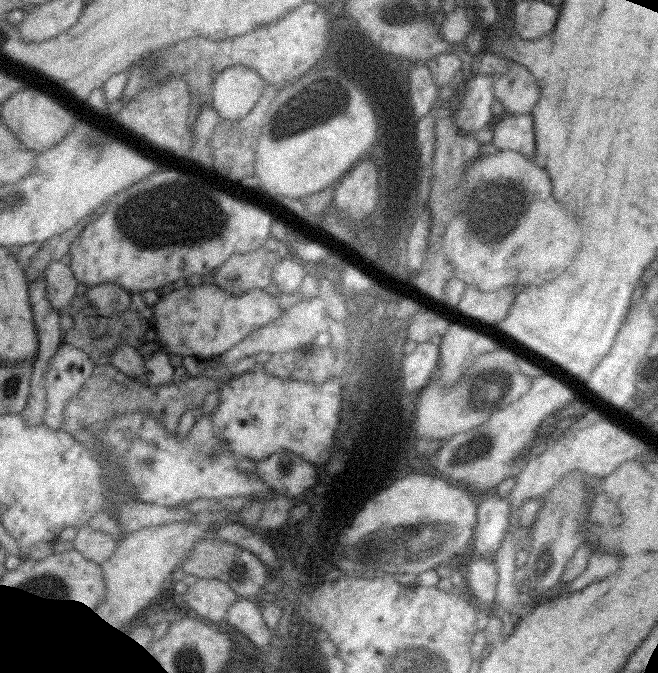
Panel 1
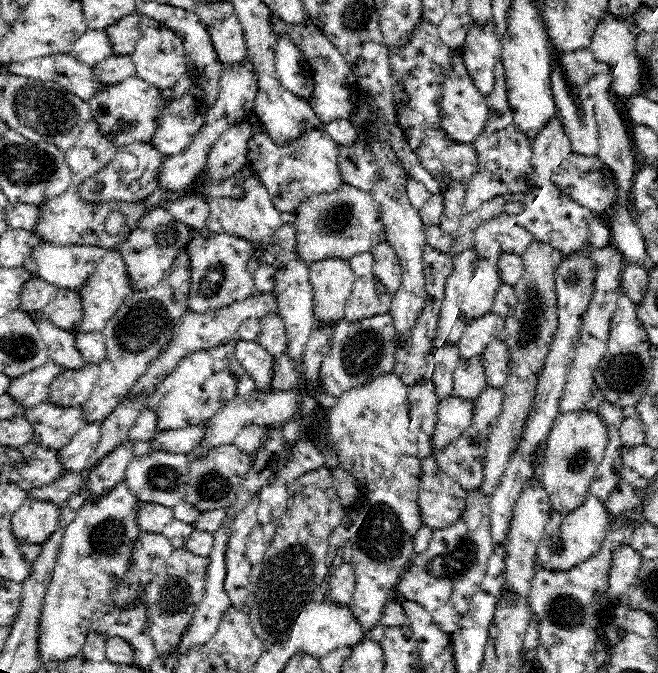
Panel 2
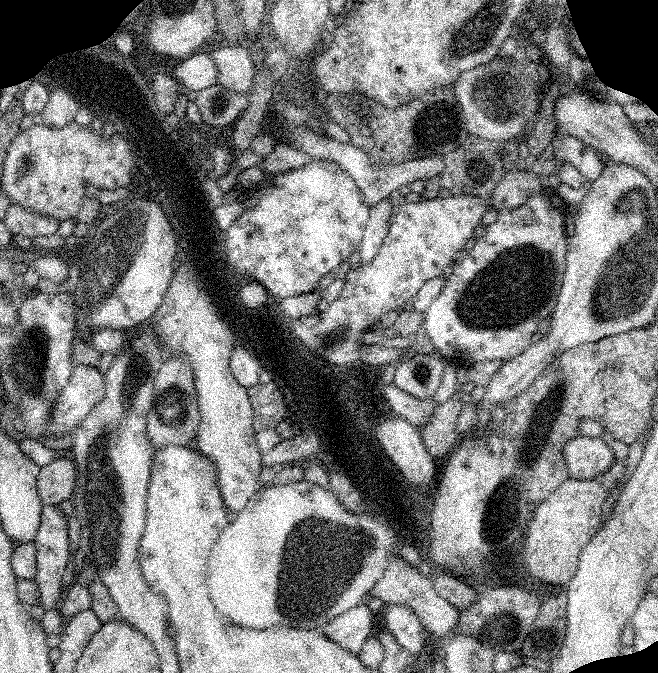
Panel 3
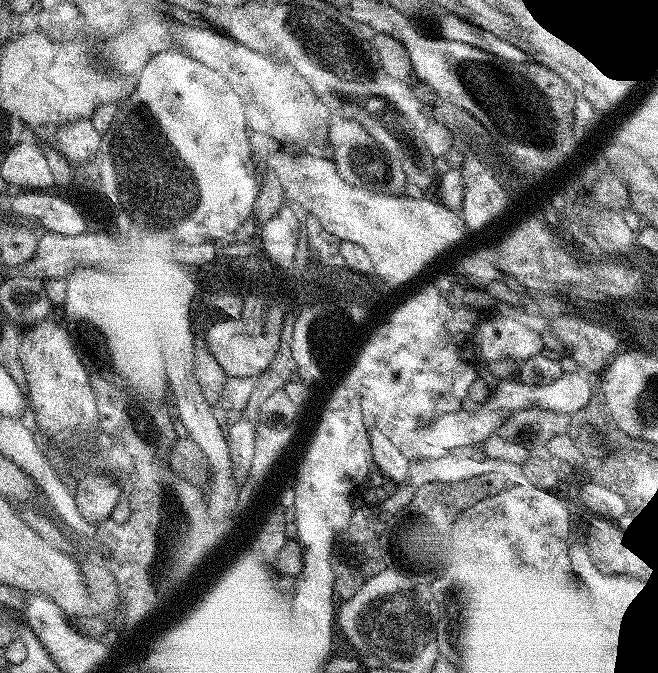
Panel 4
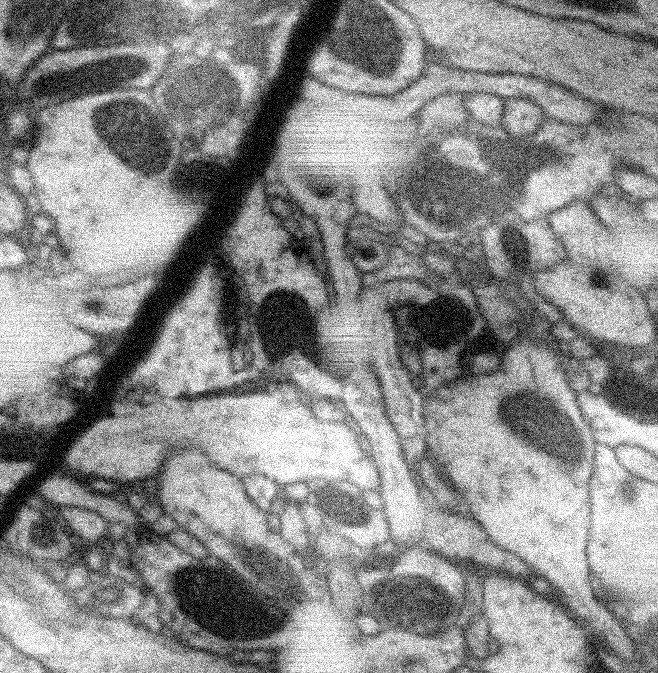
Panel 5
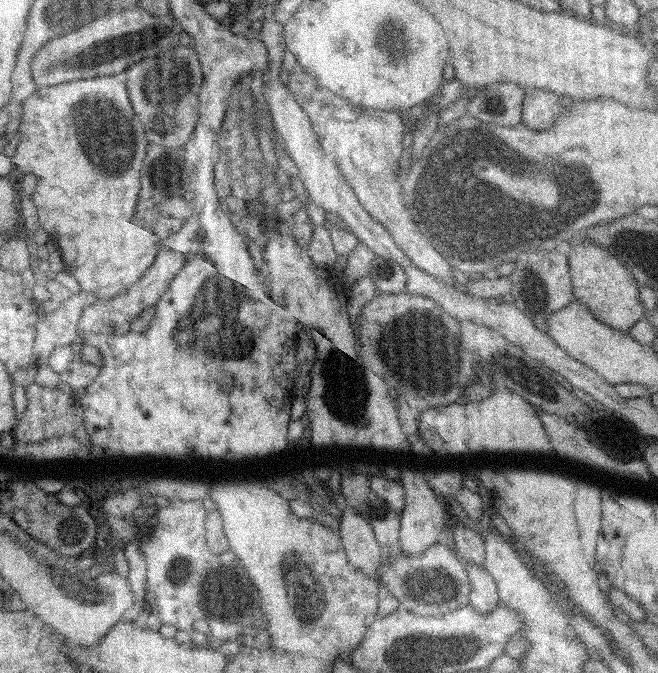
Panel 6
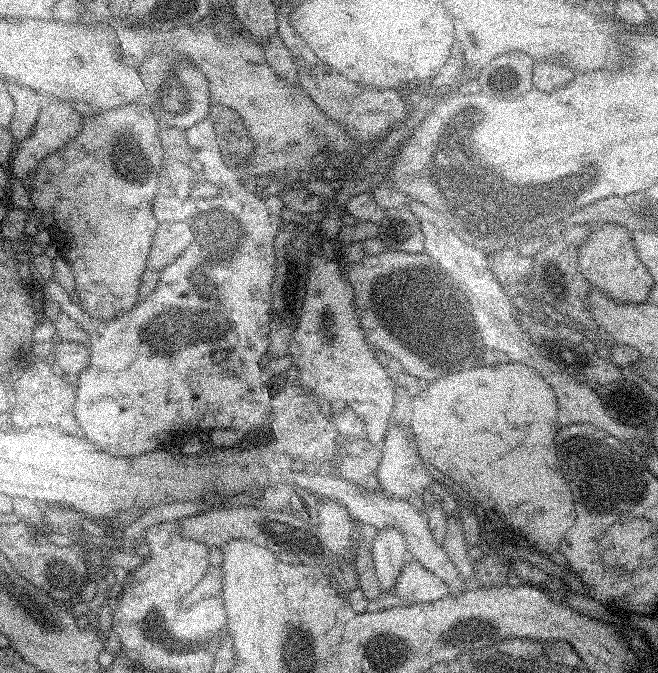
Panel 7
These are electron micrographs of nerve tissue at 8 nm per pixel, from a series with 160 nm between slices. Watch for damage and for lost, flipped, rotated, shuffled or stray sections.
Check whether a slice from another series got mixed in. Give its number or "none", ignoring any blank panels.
2

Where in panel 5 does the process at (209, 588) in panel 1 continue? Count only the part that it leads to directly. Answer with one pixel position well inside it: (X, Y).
(107, 310)

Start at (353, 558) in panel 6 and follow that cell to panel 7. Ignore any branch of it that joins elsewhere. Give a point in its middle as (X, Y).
(335, 523)

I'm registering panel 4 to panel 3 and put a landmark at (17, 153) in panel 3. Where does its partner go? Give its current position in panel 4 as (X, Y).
(630, 188)

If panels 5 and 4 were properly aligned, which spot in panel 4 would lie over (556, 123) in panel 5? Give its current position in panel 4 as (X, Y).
(58, 495)

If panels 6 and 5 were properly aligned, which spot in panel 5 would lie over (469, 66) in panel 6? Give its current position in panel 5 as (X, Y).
(449, 59)

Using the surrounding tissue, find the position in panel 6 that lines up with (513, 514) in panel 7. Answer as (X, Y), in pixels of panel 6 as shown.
(538, 512)

